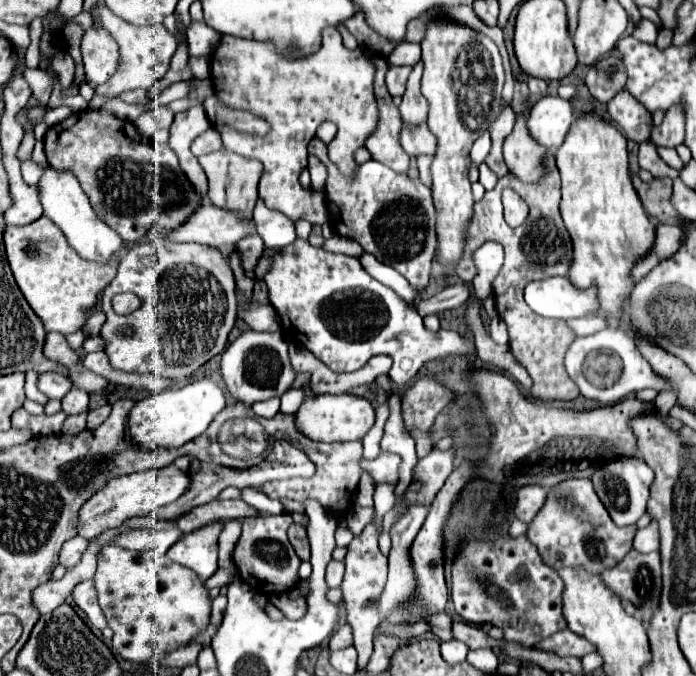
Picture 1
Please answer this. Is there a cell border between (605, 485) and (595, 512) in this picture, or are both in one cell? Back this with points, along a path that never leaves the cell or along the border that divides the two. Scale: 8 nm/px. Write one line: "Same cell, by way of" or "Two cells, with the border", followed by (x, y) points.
Two cells, with the border (591, 478), (596, 494), (604, 503), (614, 524), (619, 527), (636, 525)

